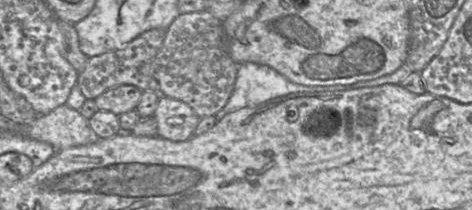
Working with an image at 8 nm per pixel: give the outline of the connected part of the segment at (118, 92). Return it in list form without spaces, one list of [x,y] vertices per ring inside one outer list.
[[[123,84],[111,88],[94,99],[99,110],[110,111],[117,115],[135,109],[143,91],[136,85]]]

